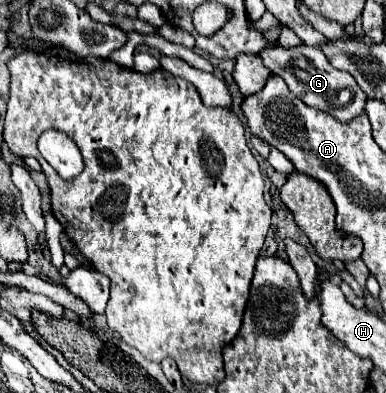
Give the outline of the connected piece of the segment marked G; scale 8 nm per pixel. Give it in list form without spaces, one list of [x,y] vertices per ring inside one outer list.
[[[304,44],[296,46],[296,48],[270,46],[270,48],[264,48],[262,52],[258,52],[258,56],[262,58],[262,62],[266,64],[266,68],[272,74],[278,74],[278,76],[284,78],[290,92],[294,96],[298,96],[304,104],[308,104],[312,108],[318,108],[322,112],[328,112],[340,122],[350,122],[352,118],[356,118],[364,112],[368,96],[360,90],[354,76],[348,74],[348,72],[342,72],[342,70],[336,70],[328,62],[328,58],[324,56],[322,50],[308,48]]]

